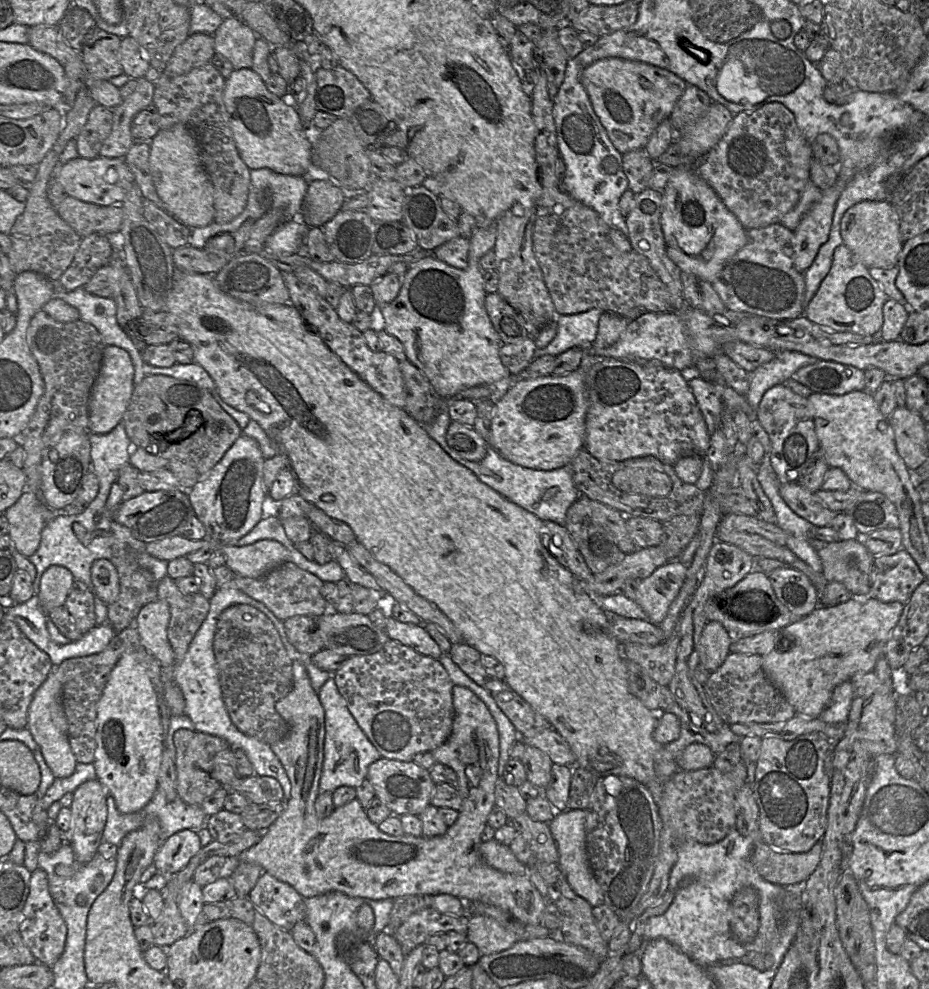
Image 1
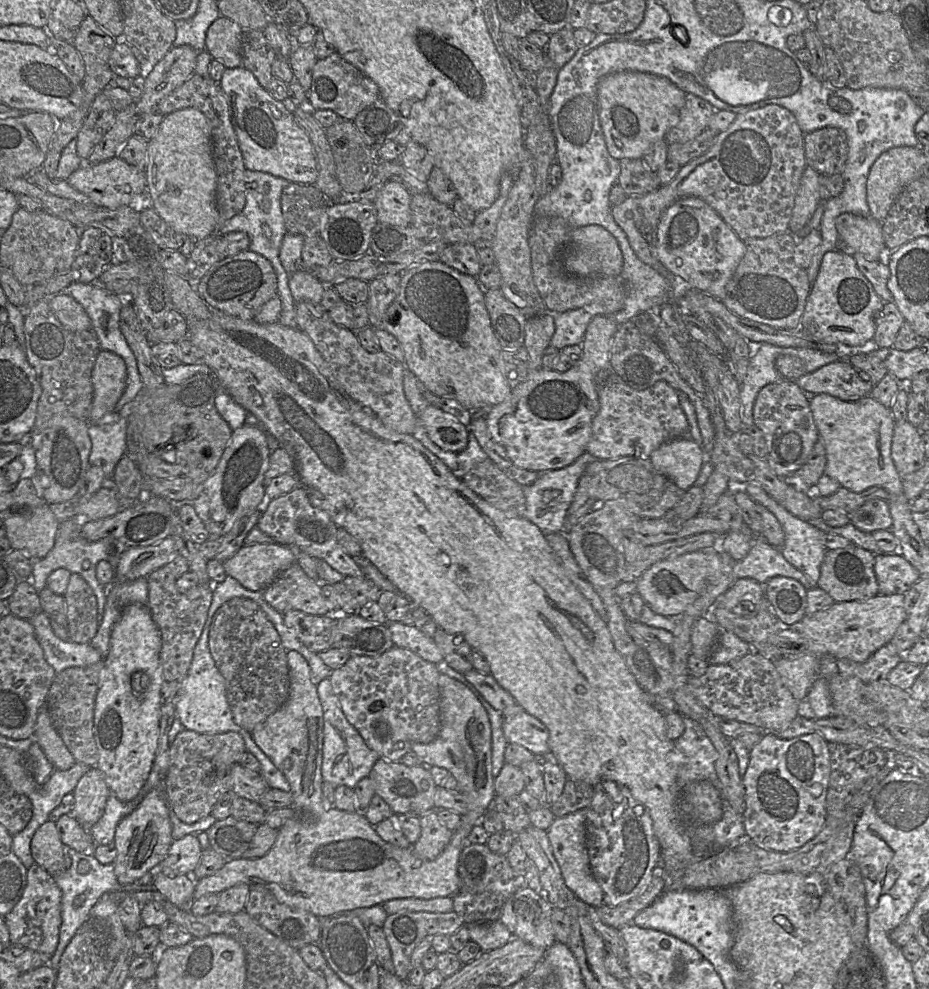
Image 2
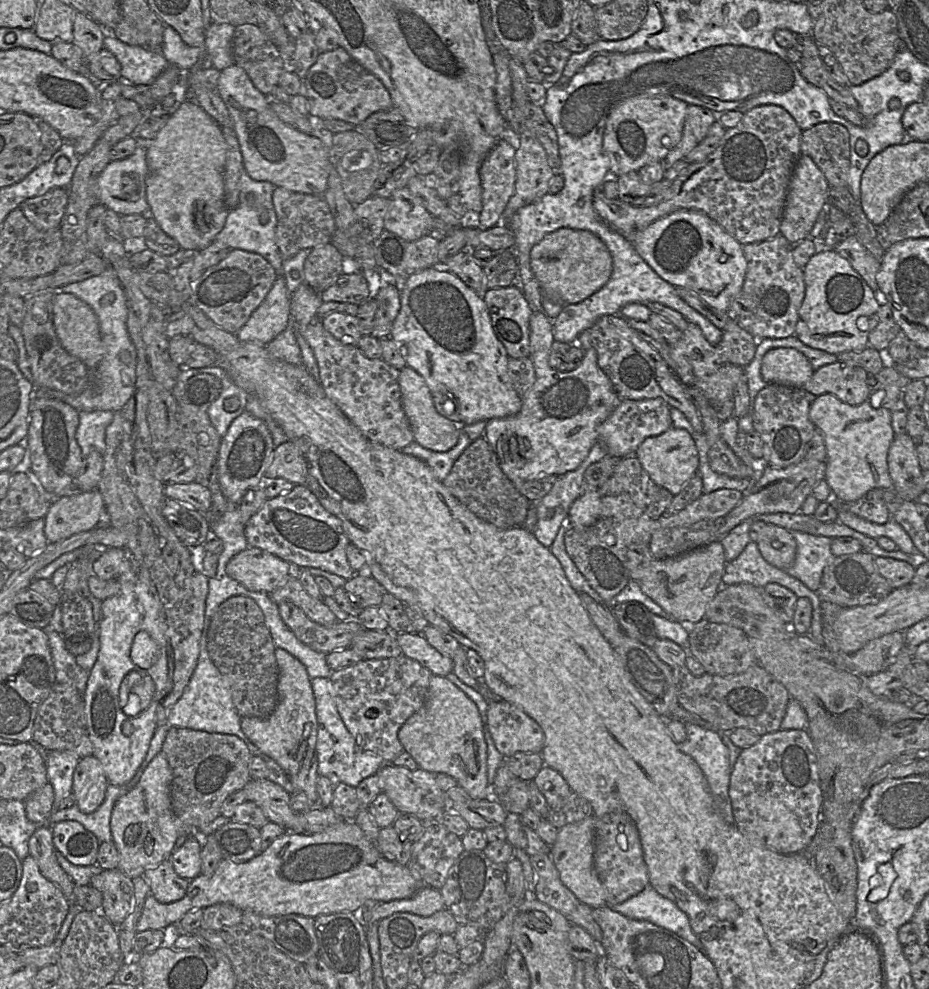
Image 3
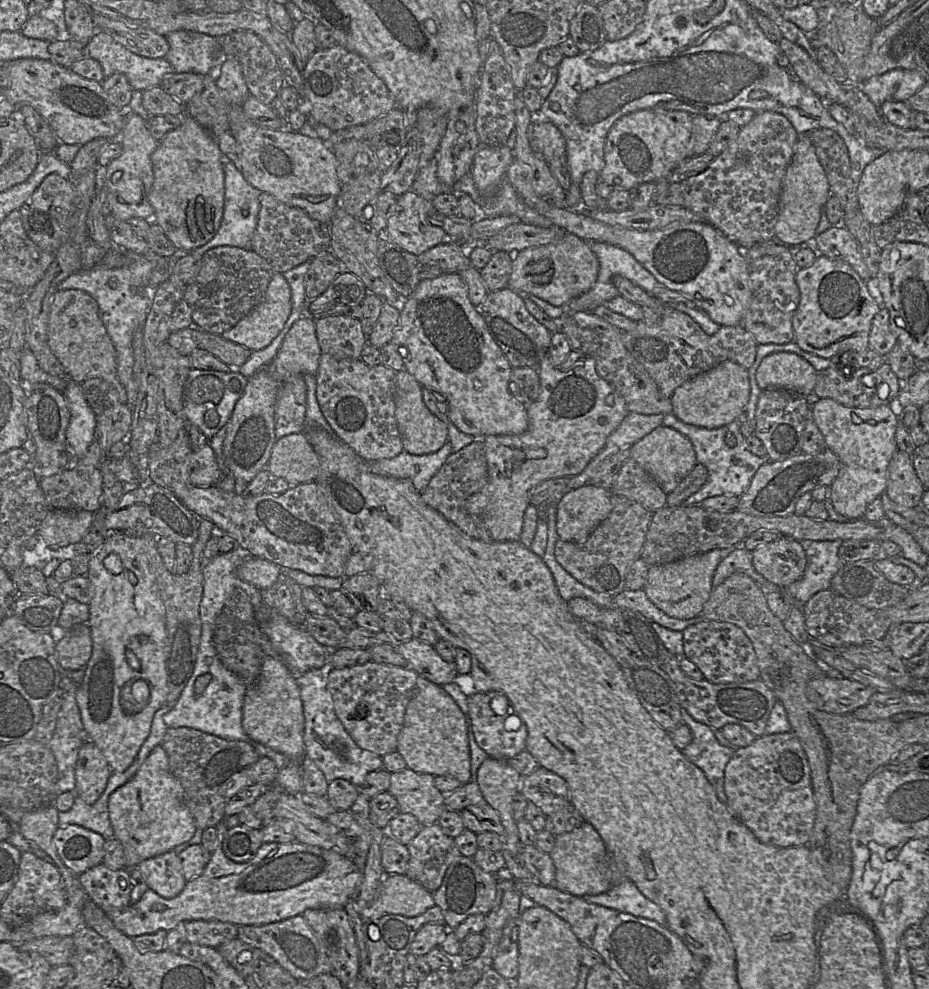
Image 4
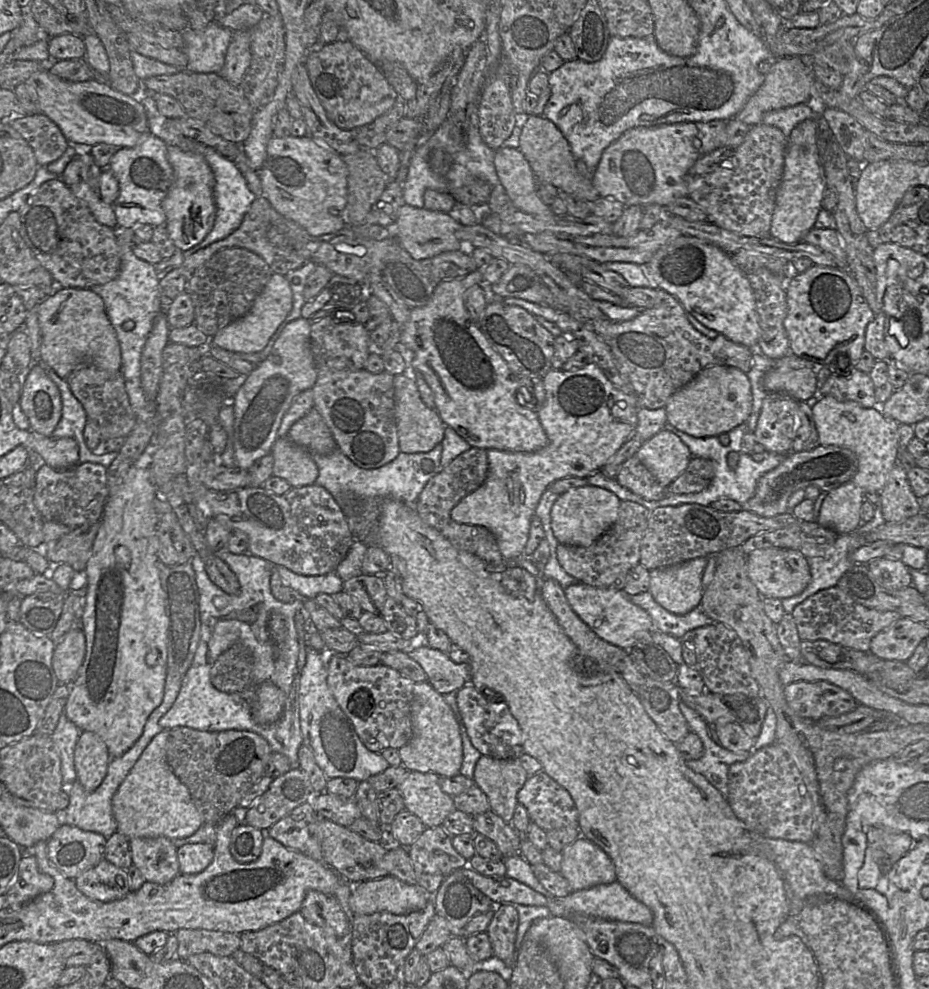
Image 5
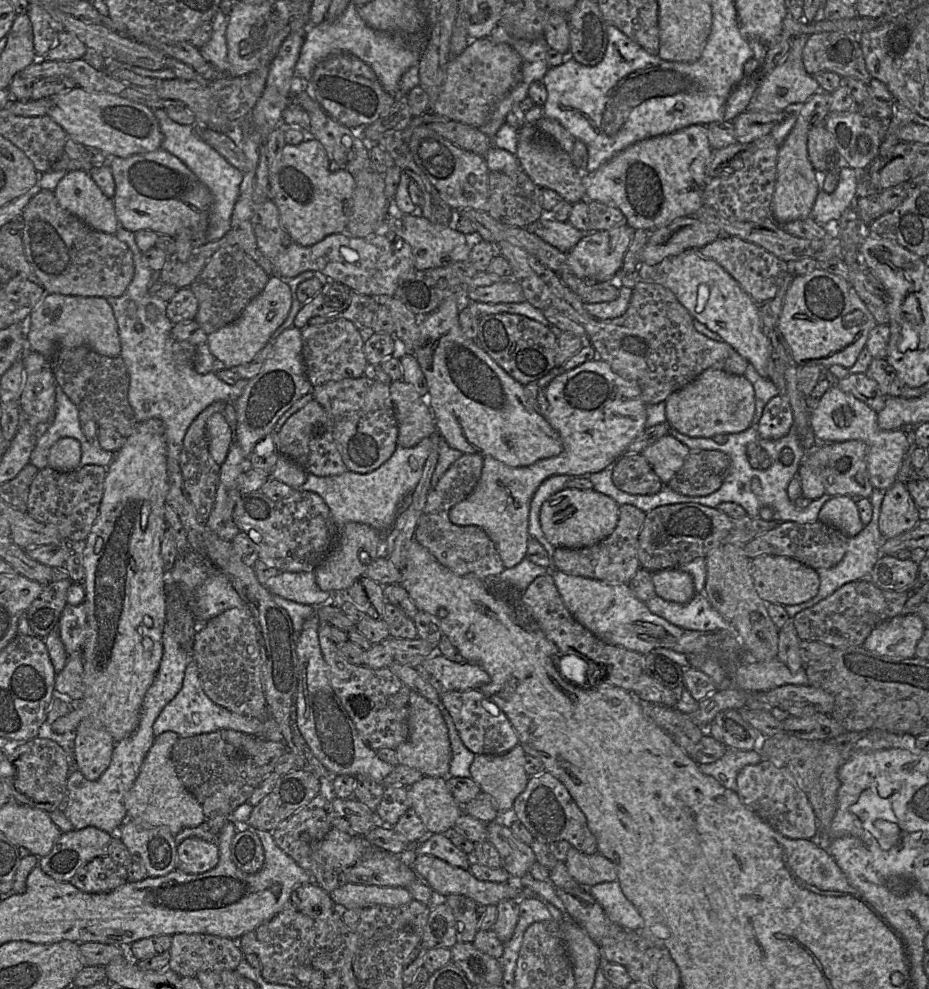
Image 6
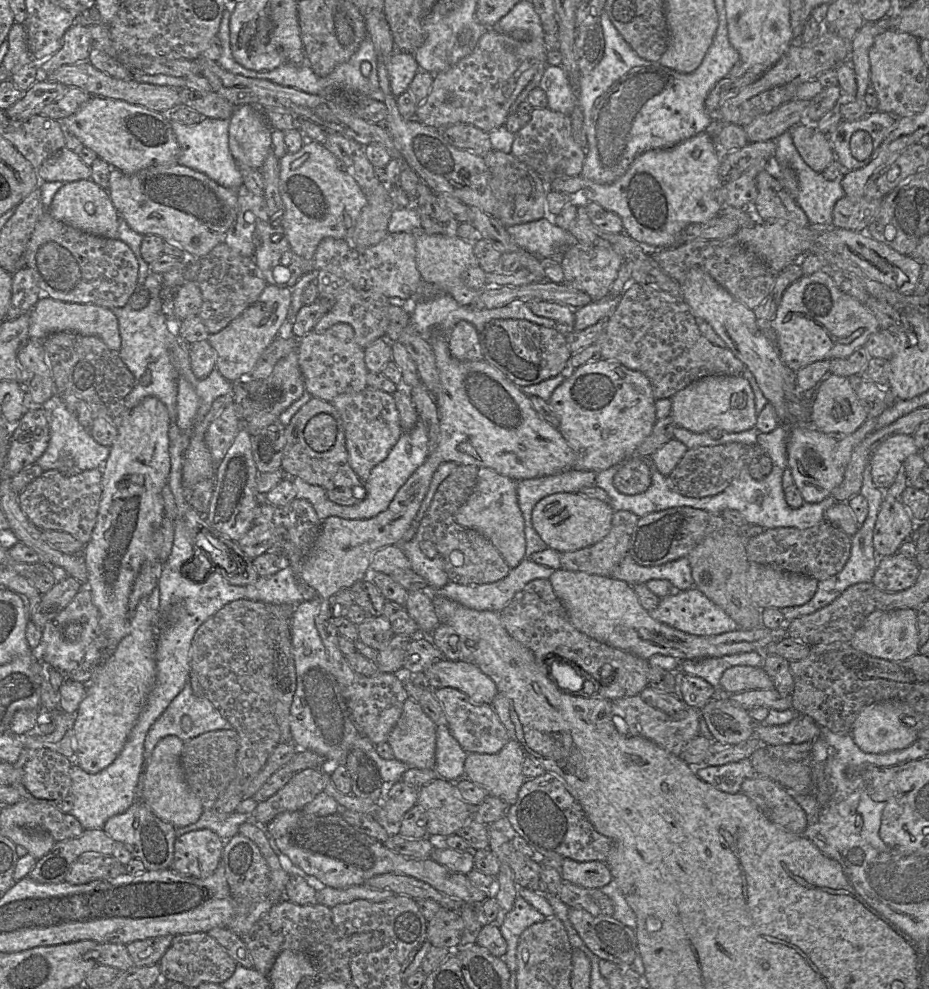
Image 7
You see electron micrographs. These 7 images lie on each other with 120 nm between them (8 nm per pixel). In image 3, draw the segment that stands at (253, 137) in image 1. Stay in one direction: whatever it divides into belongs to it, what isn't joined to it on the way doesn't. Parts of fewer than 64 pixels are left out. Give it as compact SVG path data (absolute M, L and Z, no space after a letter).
M236 64L220 71L217 92L227 106L233 120L234 131L239 141L244 168L248 175L256 181L268 181L276 187L292 192L323 196L332 167L331 151L328 139L320 139L305 134L282 122L270 105L270 97L262 94L252 83L247 73Z

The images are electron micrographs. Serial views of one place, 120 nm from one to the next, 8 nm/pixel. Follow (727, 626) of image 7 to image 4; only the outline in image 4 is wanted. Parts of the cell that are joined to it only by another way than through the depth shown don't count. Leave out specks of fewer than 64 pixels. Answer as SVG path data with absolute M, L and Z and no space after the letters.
M625 588L622 592L615 595L613 600L615 607L619 609L636 610L651 622L658 623L670 630L683 632L690 625L707 620L702 613L691 619L671 617L649 600L644 589L629 590Z

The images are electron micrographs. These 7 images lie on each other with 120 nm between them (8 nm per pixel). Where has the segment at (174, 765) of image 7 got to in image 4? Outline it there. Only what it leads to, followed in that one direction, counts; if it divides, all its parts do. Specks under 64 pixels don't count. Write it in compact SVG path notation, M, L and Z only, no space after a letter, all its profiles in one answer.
M161 745L150 752L130 781L110 795L108 811L114 837L122 844L126 855L126 869L137 867L142 861L189 841L197 830L195 820L184 802L184 788L170 771L167 754Z

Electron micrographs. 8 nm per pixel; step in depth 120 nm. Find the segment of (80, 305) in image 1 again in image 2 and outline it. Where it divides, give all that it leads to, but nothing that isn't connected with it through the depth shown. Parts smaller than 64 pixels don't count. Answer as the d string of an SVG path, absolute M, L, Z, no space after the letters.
M78 281L73 282L61 292L74 298L84 308L91 321L90 330L95 332L101 349L111 351L122 357L125 361L127 369L126 386L115 407L115 411L119 412L121 408L126 403L132 401L143 388L143 382L138 371L135 355L129 347L119 327L120 311L124 304L124 298L110 293L98 282L87 284Z

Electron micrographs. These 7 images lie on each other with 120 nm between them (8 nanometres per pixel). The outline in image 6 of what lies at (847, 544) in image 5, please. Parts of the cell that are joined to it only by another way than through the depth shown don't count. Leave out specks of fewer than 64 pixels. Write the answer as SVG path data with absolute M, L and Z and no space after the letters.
M876 488L873 489L872 494L869 498L873 507L872 519L869 524L864 526L863 529L856 536L848 537L847 550L841 561L831 568L822 568L816 570L820 578L820 586L817 594L812 599L806 602L784 606L789 615L789 618L793 619L798 612L814 606L821 600L830 596L844 584L862 578L869 578L876 561L881 555L881 546L886 540L883 538L879 530L879 517L882 501L884 499L884 493L884 491L880 491Z

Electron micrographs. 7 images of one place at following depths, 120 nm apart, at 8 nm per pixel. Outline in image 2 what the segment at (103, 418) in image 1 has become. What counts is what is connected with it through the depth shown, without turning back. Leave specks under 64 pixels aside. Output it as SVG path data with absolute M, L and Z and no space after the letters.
M101 350L92 370L93 401L90 423L97 423L115 411L126 386L127 369L119 355Z

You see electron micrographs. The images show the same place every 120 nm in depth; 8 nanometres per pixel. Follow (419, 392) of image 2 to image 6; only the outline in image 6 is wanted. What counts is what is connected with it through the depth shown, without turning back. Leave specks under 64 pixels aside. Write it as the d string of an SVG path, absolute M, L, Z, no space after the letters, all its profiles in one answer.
M404 380L389 384L398 424L397 446L410 448L437 433L433 412L426 398Z

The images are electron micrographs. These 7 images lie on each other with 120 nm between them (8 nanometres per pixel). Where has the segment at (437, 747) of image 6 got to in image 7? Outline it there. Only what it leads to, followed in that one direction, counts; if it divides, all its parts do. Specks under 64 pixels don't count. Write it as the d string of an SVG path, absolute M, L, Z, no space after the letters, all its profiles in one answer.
M408 697L403 704L402 713L389 733L386 742L391 746L395 759L409 767L434 770L436 729L437 725L423 711L421 706L411 697Z

